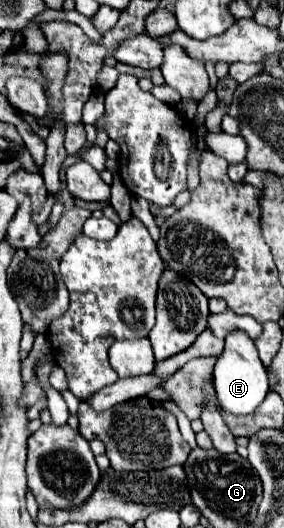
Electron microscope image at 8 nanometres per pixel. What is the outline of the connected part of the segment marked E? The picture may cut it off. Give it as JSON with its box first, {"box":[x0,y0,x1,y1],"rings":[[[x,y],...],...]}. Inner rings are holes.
{"box":[215,331,267,415],"rings":[[[231,331],[225,337],[225,351],[221,355],[221,359],[217,359],[215,363],[215,391],[217,391],[217,399],[221,403],[221,407],[225,411],[229,411],[231,415],[249,415],[251,411],[255,411],[267,391],[267,369],[263,367],[255,341],[249,339],[249,335],[245,335],[245,331]]]}

